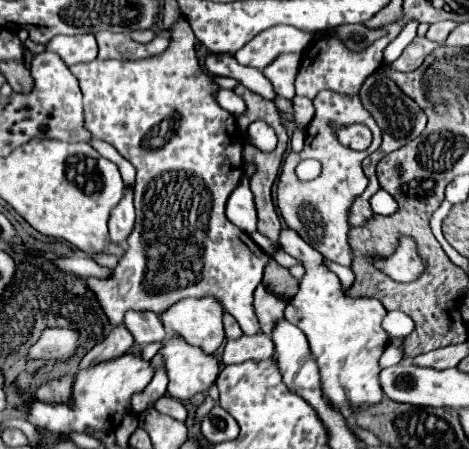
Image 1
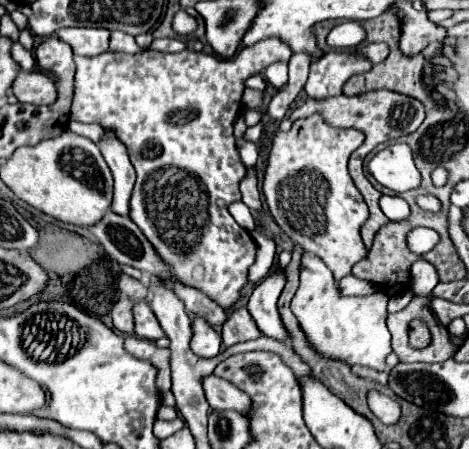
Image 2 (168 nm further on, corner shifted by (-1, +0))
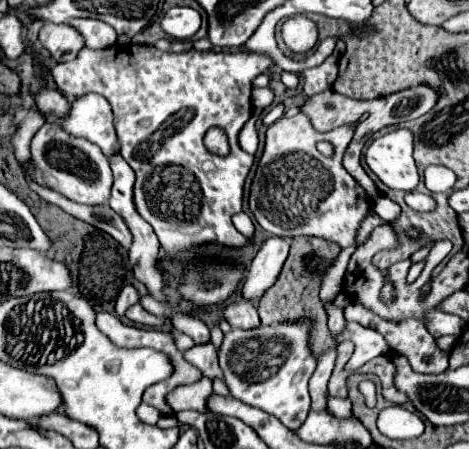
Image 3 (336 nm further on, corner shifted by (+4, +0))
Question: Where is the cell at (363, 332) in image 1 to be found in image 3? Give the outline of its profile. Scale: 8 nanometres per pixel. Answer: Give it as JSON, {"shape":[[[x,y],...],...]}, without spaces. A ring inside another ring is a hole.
{"shape":[[[355,322],[345,324],[345,330],[339,334],[339,342],[343,342],[343,340],[349,340],[355,344],[355,352],[345,366],[345,370],[349,370],[349,372],[355,372],[371,358],[383,356],[389,350],[385,338],[379,336],[379,332],[363,328],[361,324],[355,324]]]}

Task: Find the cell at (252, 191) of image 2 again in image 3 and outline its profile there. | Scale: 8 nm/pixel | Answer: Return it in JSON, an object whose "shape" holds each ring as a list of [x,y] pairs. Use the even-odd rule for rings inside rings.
{"shape":[[[229,304],[225,308],[225,318],[229,320],[231,328],[257,328],[259,316],[253,304]]]}

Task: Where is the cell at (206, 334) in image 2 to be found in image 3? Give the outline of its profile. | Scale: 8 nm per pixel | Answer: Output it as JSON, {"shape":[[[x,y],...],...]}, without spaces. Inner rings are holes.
{"shape":[[[195,344],[191,350],[185,352],[185,360],[191,362],[193,366],[197,366],[201,370],[203,376],[207,376],[209,380],[223,380],[223,372],[217,364],[217,352],[213,348],[213,344]]]}

